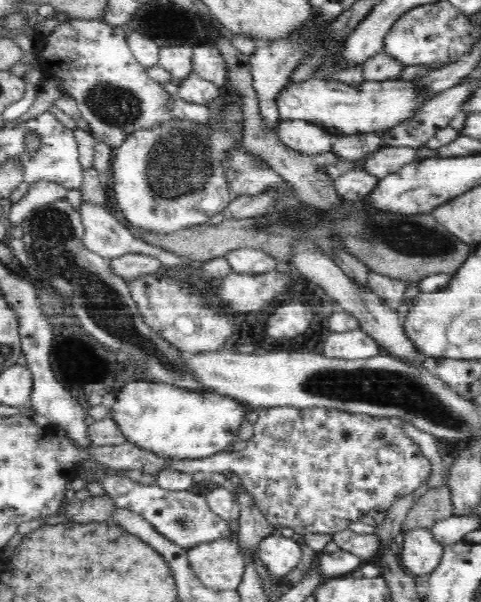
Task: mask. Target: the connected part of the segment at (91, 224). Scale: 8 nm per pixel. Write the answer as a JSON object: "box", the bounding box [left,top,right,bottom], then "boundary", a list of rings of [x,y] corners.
{"box":[78,203,189,270],"boundary":[[[82,203],[78,212],[85,228],[81,244],[85,245],[85,249],[89,249],[91,253],[109,260],[129,253],[149,254],[150,256],[155,256],[162,265],[169,269],[179,268],[179,270],[187,270],[189,268],[185,264],[184,258],[177,256],[175,253],[143,243],[138,236],[133,234],[130,228],[127,228],[127,226],[117,220],[114,211],[109,212],[109,210],[93,203]]]}

